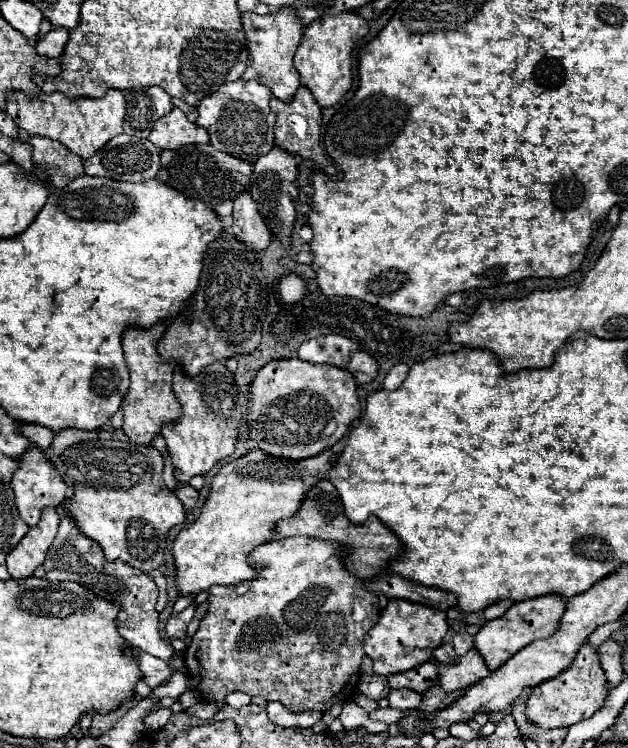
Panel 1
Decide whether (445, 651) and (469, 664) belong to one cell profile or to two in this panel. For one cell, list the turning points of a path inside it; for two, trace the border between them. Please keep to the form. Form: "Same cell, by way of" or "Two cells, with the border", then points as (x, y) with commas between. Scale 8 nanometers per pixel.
Two cells, with the border (437, 664), (448, 666), (451, 665), (454, 661), (456, 661), (457, 658)

